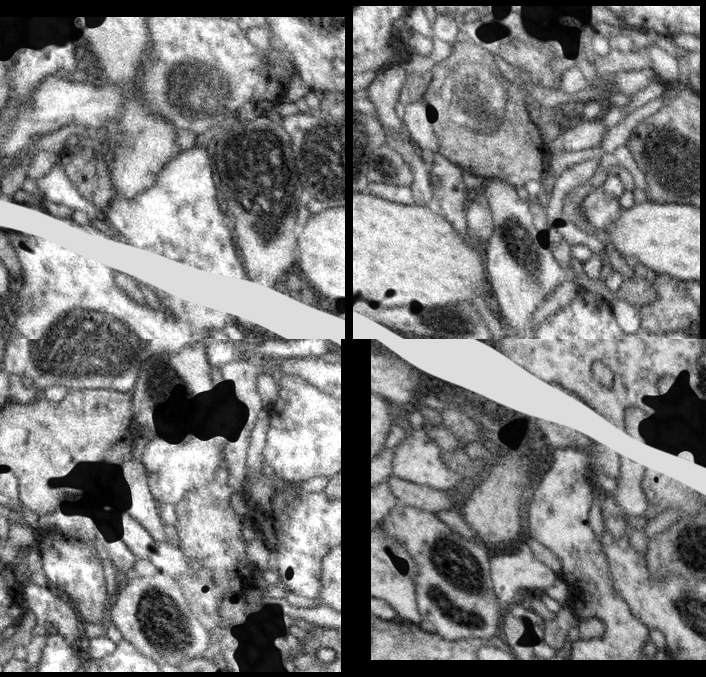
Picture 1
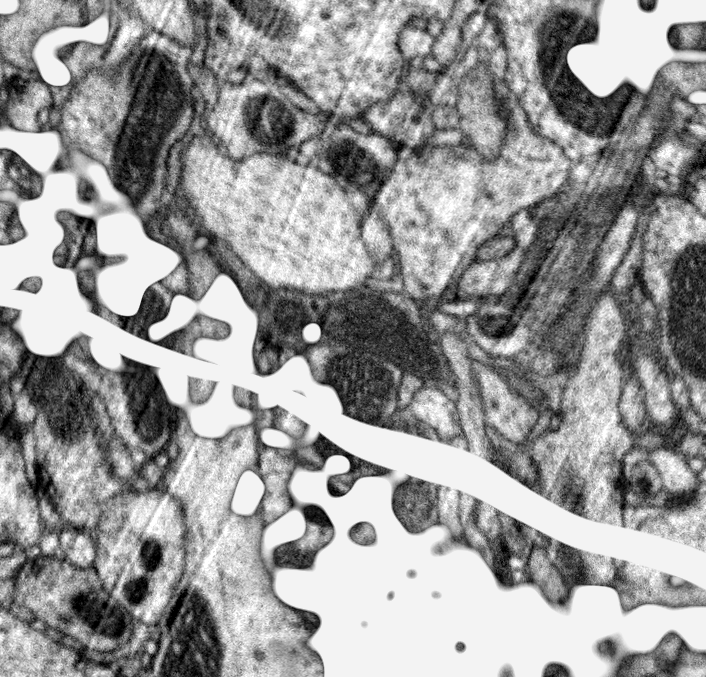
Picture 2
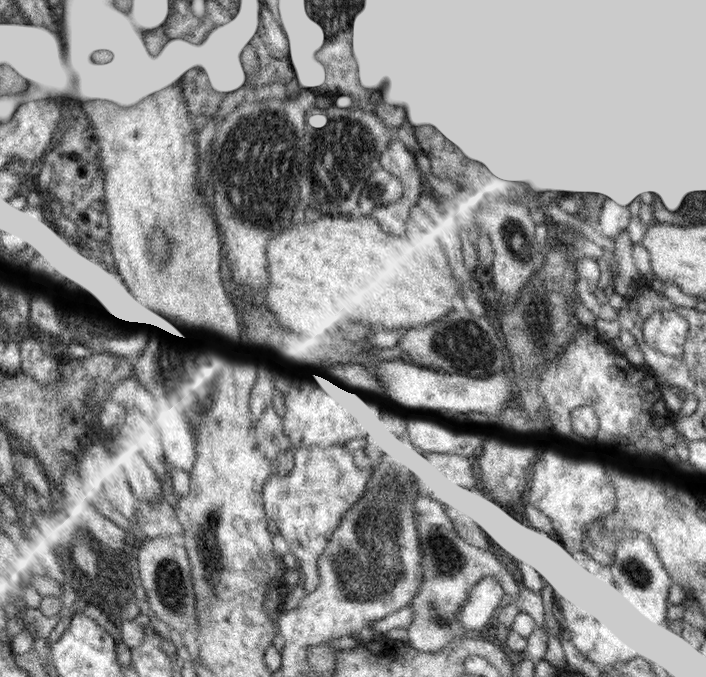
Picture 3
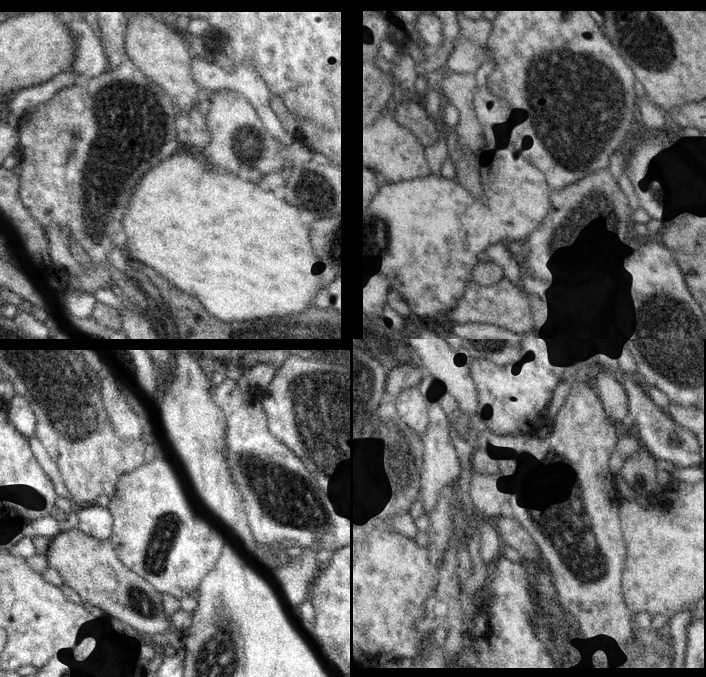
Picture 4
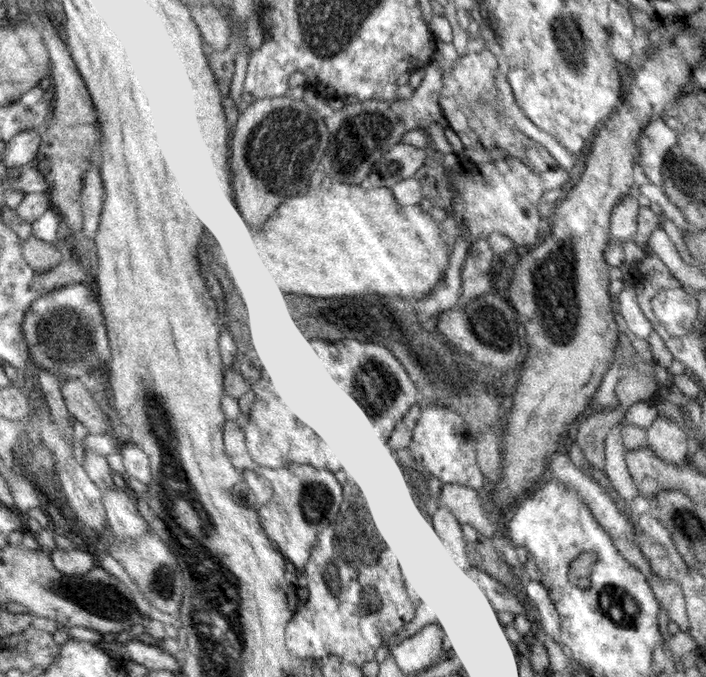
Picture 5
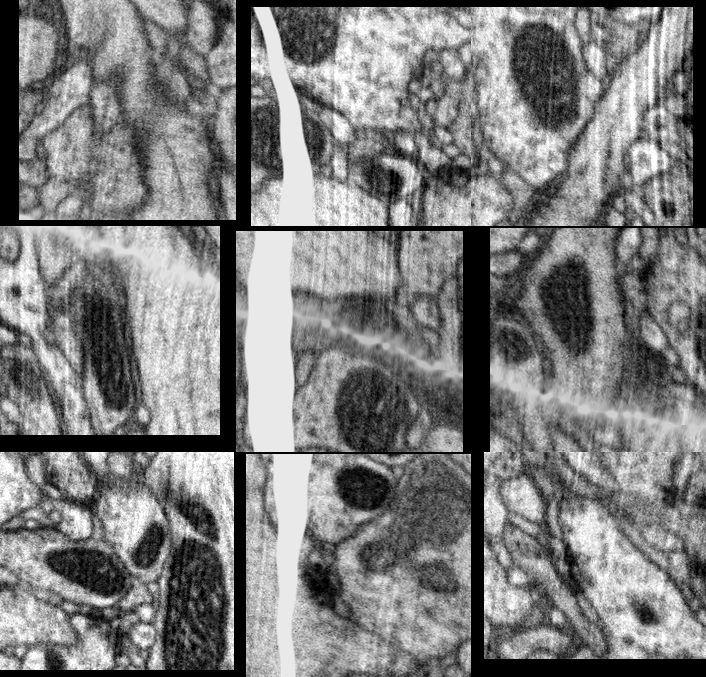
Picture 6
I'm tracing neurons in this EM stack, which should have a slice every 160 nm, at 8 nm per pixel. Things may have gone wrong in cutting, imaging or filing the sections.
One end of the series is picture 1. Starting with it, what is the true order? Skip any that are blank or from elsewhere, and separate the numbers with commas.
1, 3, 5, 6, 2, 4

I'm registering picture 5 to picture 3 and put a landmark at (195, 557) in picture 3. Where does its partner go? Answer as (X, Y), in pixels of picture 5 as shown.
(195, 569)

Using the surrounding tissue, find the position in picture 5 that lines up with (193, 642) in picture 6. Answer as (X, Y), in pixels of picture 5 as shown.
(214, 672)

